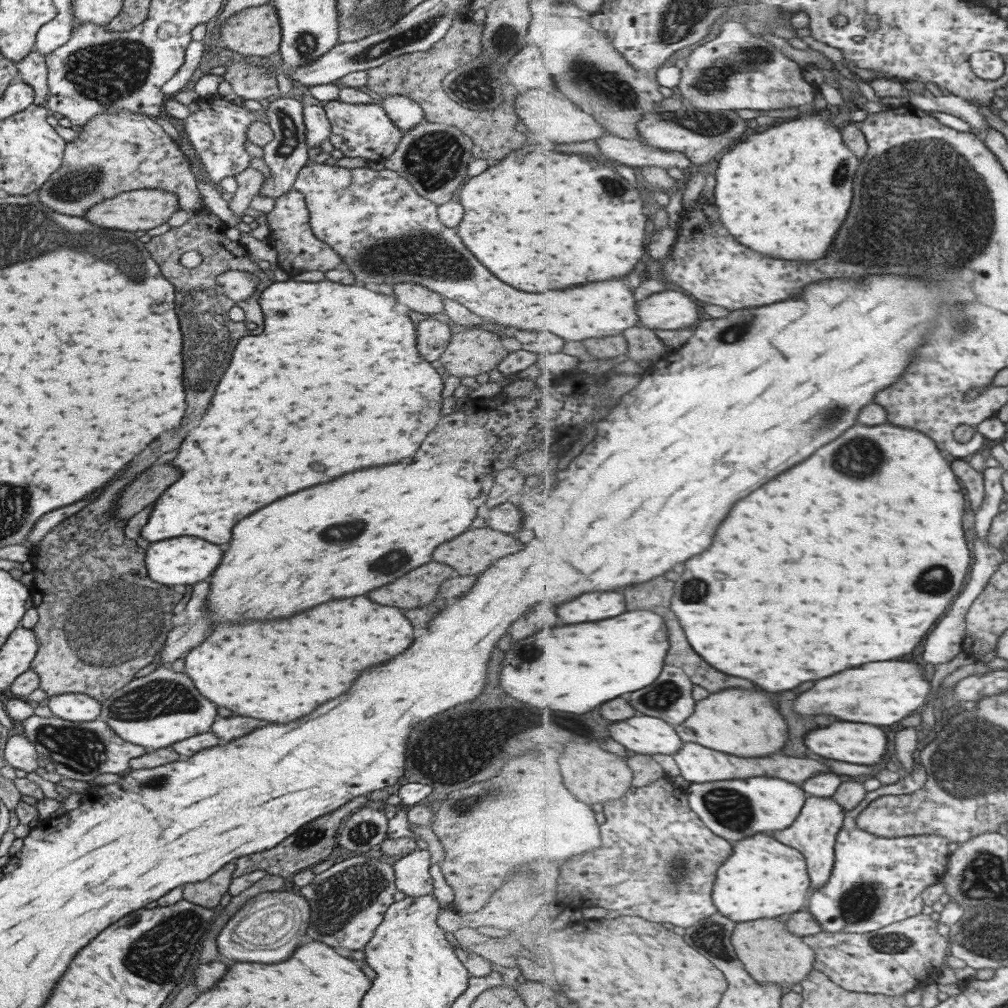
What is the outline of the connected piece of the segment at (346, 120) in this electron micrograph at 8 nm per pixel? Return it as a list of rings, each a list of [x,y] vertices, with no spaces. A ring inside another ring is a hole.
[[[339,100],[323,103],[325,116],[330,124],[328,141],[343,156],[361,158],[366,162],[382,162],[395,150],[402,132],[387,118],[379,104],[349,104]]]

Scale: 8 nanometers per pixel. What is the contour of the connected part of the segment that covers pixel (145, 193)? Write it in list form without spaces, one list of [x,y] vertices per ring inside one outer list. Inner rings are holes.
[[[140,189],[130,192],[123,192],[102,200],[101,204],[94,204],[87,214],[85,220],[93,222],[95,226],[107,226],[107,228],[115,228],[135,232],[135,230],[149,230],[167,223],[167,220],[173,212],[178,210],[177,195],[155,189]]]

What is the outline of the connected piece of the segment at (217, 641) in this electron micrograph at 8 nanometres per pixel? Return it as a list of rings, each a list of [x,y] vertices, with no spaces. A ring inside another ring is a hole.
[[[365,596],[331,600],[301,614],[273,622],[217,626],[207,636],[207,640],[187,653],[184,674],[191,678],[201,696],[205,696],[215,706],[227,708],[239,716],[285,724],[313,712],[319,704],[343,694],[365,668],[401,654],[411,644],[411,632],[411,624],[397,608],[379,606]]]

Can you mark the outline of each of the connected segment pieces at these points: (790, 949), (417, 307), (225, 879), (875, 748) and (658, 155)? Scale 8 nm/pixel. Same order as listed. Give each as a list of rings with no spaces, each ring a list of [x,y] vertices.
[[[757,920],[749,924],[739,924],[732,942],[749,974],[761,984],[780,984],[788,990],[793,984],[801,984],[815,968],[815,949],[805,944],[801,936],[789,932],[783,920]]]
[[[398,282],[391,286],[399,302],[405,304],[409,310],[429,316],[436,316],[439,312],[443,312],[443,298],[420,284]]]
[[[229,861],[205,880],[181,886],[182,899],[205,908],[217,906],[221,896],[227,892],[234,868],[234,861]]]
[[[835,722],[827,728],[817,728],[807,736],[807,746],[831,760],[841,760],[841,762],[872,765],[881,762],[881,758],[887,752],[887,734],[877,728],[877,726],[869,726],[869,724],[853,724],[853,722]]]
[[[607,133],[596,141],[601,153],[609,160],[618,161],[620,164],[637,168],[658,166],[670,171],[671,169],[684,170],[691,166],[692,161],[682,152],[661,150],[649,146],[641,140],[621,138]]]

